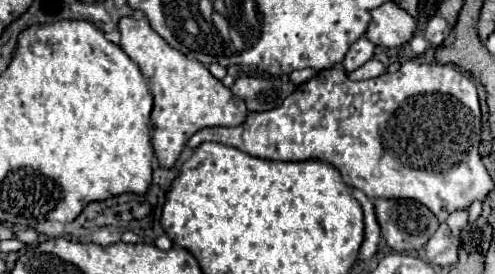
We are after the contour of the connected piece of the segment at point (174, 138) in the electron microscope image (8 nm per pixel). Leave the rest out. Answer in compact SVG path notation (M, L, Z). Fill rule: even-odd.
M124 16L118 22L122 50L140 66L154 96L150 114L152 146L160 166L172 168L188 138L202 128L210 126L240 126L246 120L246 104L234 96L220 80L216 80L204 64L174 50L158 36L146 18Z

